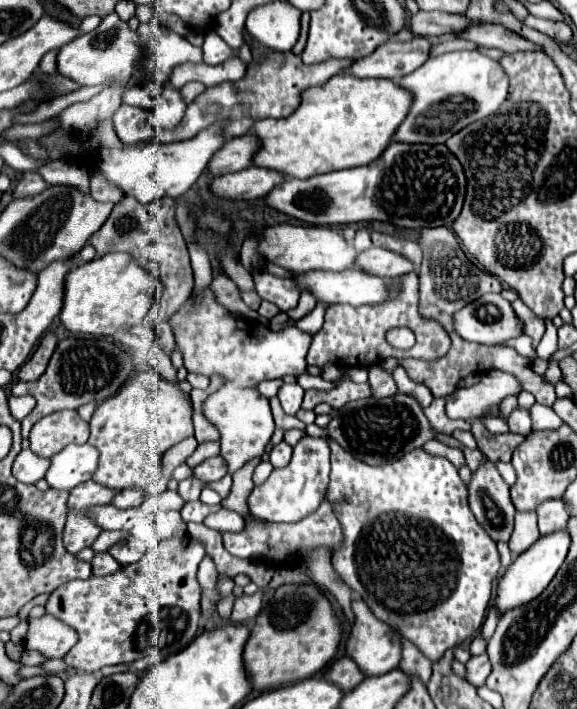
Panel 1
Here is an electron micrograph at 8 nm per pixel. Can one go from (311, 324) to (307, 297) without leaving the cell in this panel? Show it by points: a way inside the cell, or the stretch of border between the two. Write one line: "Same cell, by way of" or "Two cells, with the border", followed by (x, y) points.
Two cells, with the border (296, 322), (299, 322), (304, 316), (312, 312), (317, 302)

